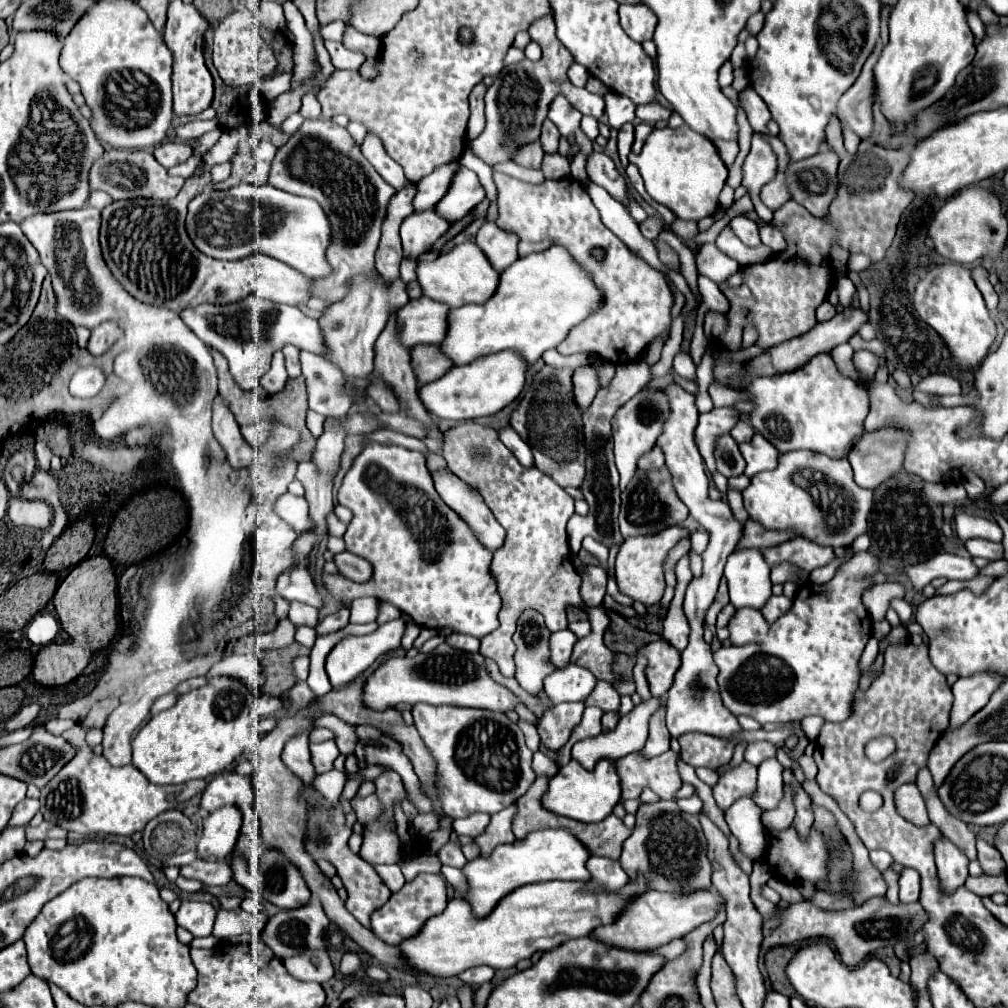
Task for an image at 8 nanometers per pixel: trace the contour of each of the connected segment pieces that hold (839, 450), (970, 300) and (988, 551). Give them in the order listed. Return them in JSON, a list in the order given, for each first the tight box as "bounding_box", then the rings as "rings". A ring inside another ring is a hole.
[{"bounding_box":[745,353,869,459],"rings":[[[829,353],[815,355],[807,365],[791,373],[755,379],[745,387],[755,401],[751,423],[781,453],[809,449],[833,459],[847,457],[853,441],[865,431],[863,421],[869,411],[869,399],[851,379],[845,379]]]},{"bounding_box":[913,263,995,369],"rings":[[[943,263],[931,267],[917,283],[913,305],[919,317],[945,339],[957,365],[967,369],[989,353],[989,347],[995,339],[995,323],[985,307],[979,289],[971,279],[971,271],[965,265]]]},{"bounding_box":[965,539,1005,561],"rings":[[[969,539],[969,541],[965,541],[965,547],[971,553],[971,557],[985,557],[989,561],[1005,559],[1003,543],[993,543],[987,539]]]}]

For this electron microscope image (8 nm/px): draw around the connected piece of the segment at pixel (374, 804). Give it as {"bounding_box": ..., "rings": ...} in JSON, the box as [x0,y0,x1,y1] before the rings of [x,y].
{"bounding_box":[351,795,381,825],"rings":[[[369,795],[365,799],[353,799],[351,807],[357,813],[357,821],[363,825],[371,823],[371,819],[377,819],[381,815],[381,805],[379,805],[375,795]]]}

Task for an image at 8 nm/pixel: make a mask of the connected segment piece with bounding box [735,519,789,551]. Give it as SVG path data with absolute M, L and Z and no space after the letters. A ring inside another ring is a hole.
M747 519L747 523L743 525L743 535L737 543L737 551L739 549L757 549L757 551L765 551L771 549L783 541L787 541L789 535L777 535L777 531L765 531L763 527L757 527L757 523L753 523L751 519Z

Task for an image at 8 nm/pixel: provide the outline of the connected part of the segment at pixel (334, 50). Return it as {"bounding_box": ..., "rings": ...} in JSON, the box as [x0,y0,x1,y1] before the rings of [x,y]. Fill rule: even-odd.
{"bounding_box":[325,41,365,69],"rings":[[[325,41],[325,47],[331,55],[331,63],[337,69],[359,69],[365,61],[363,53],[357,51],[349,51],[343,47],[343,43],[333,43],[333,41]]]}

